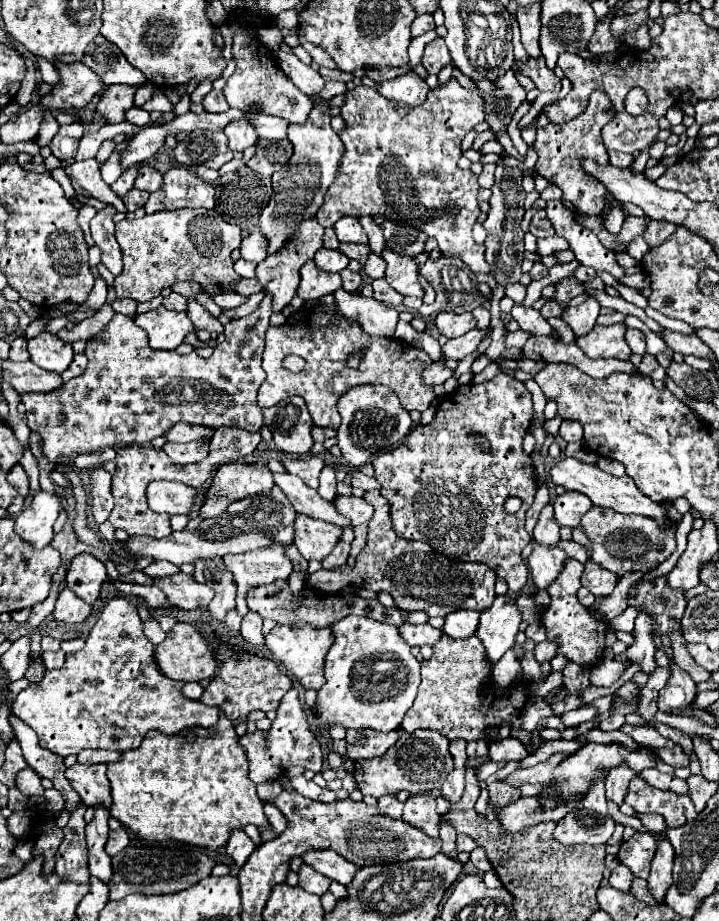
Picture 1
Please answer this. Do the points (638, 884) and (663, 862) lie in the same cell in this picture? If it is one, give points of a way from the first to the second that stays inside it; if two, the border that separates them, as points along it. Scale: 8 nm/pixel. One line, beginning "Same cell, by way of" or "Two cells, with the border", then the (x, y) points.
Two cells, with the border (646, 880), (649, 892), (657, 901), (657, 905)

